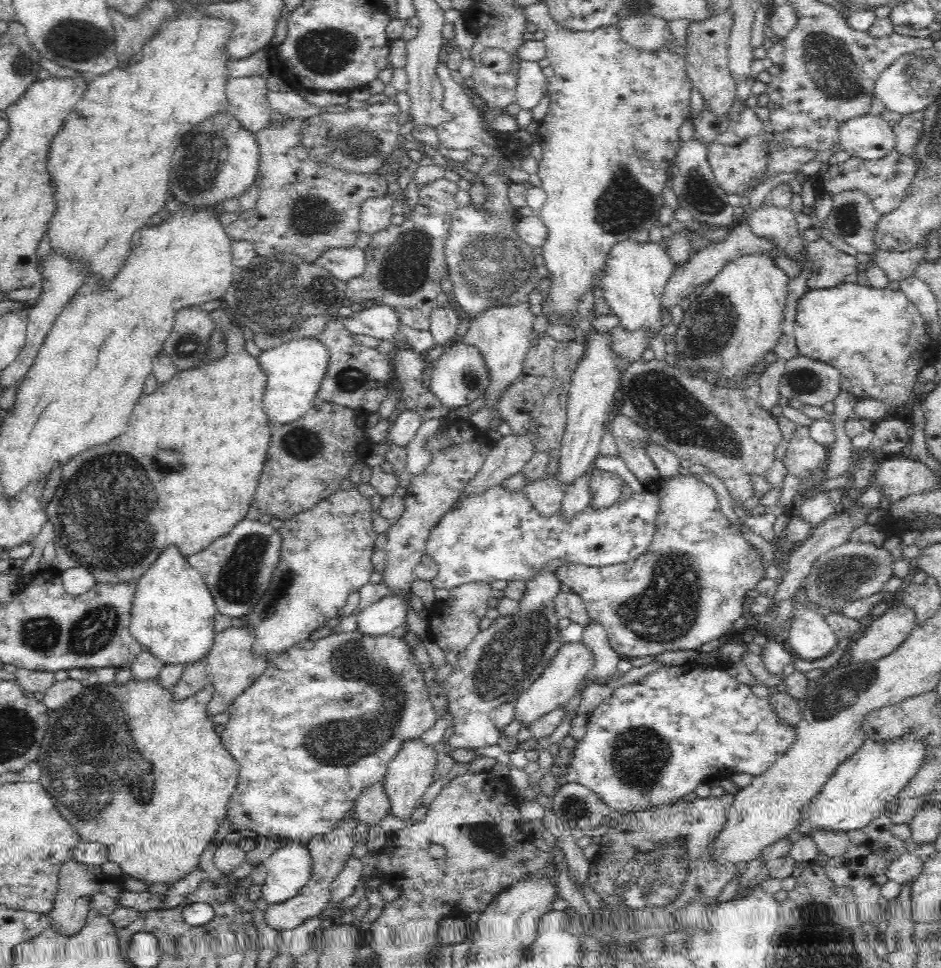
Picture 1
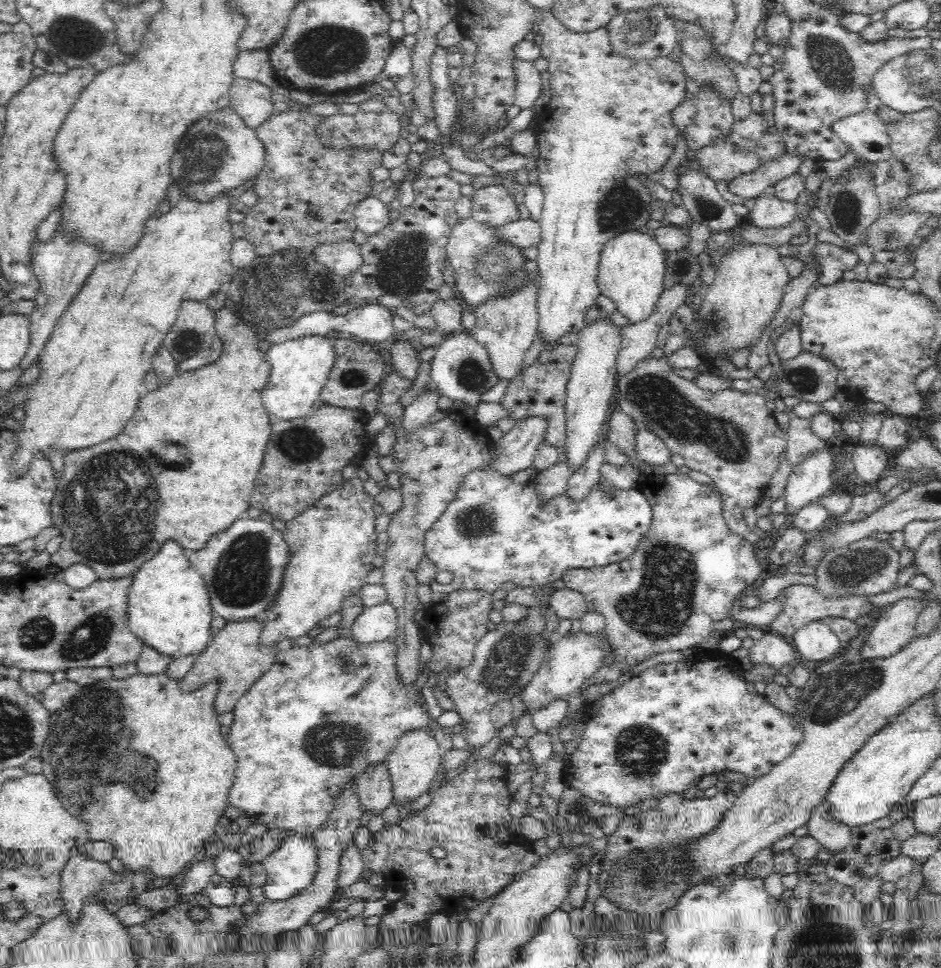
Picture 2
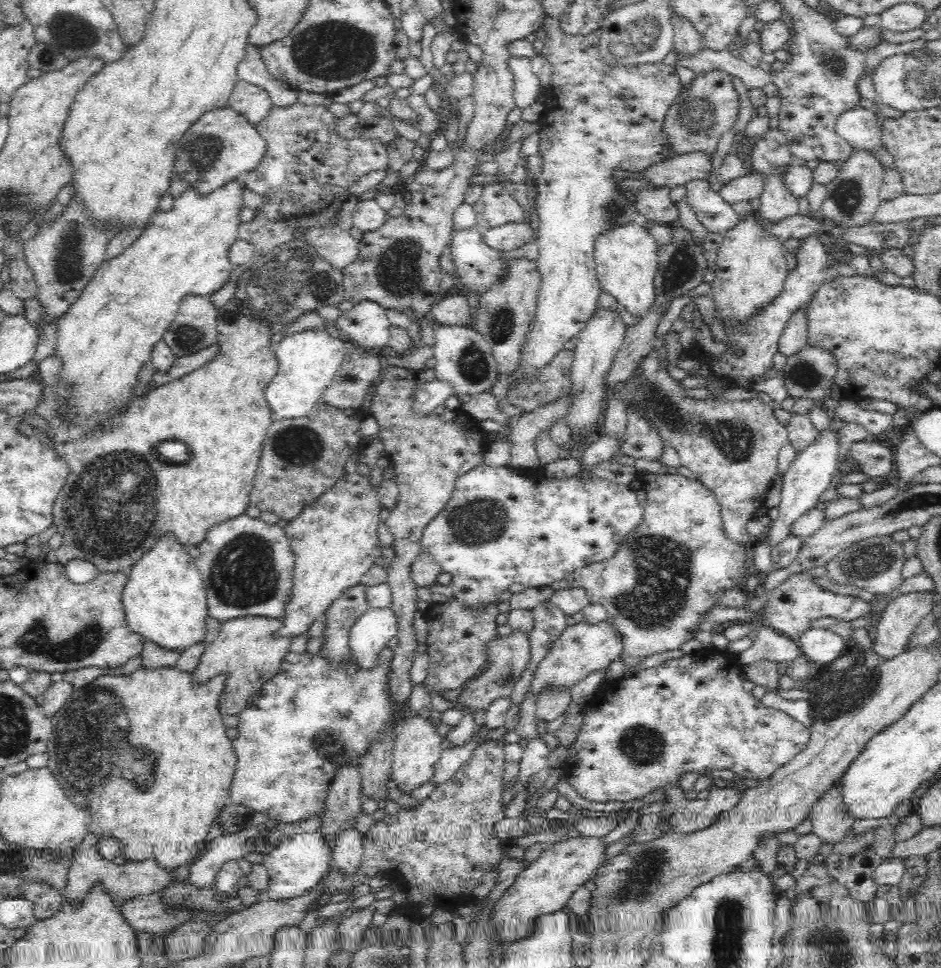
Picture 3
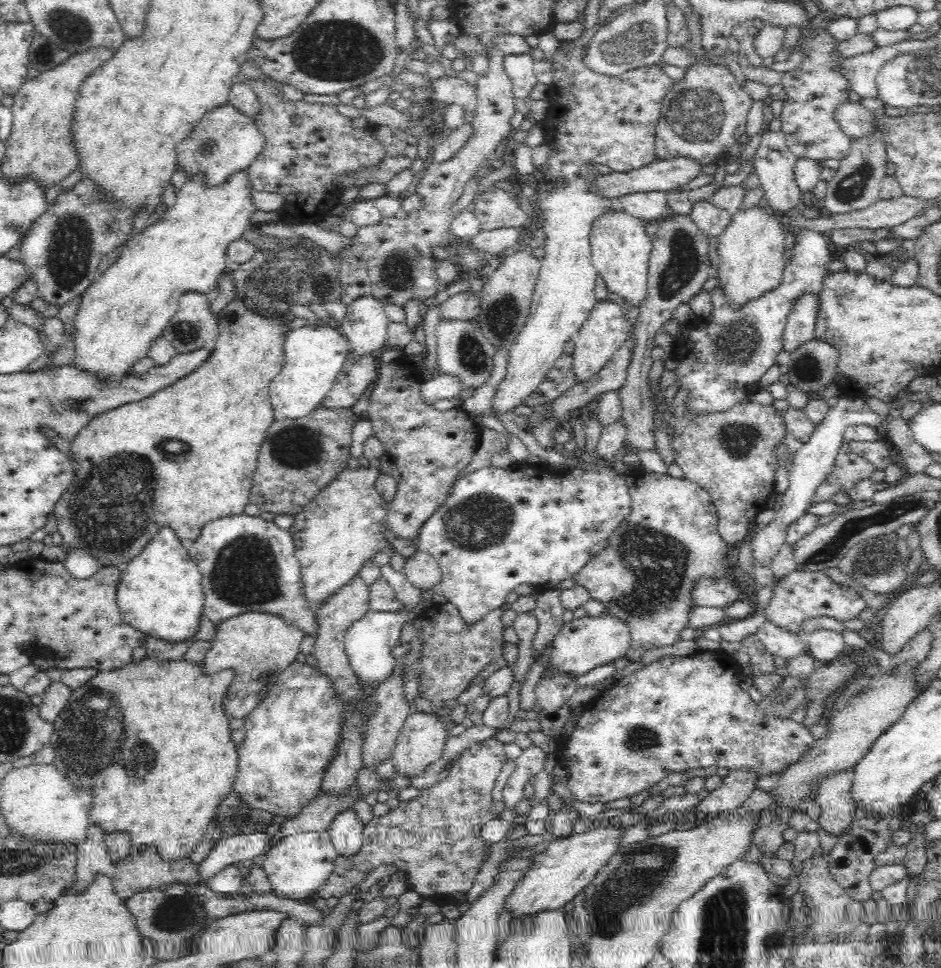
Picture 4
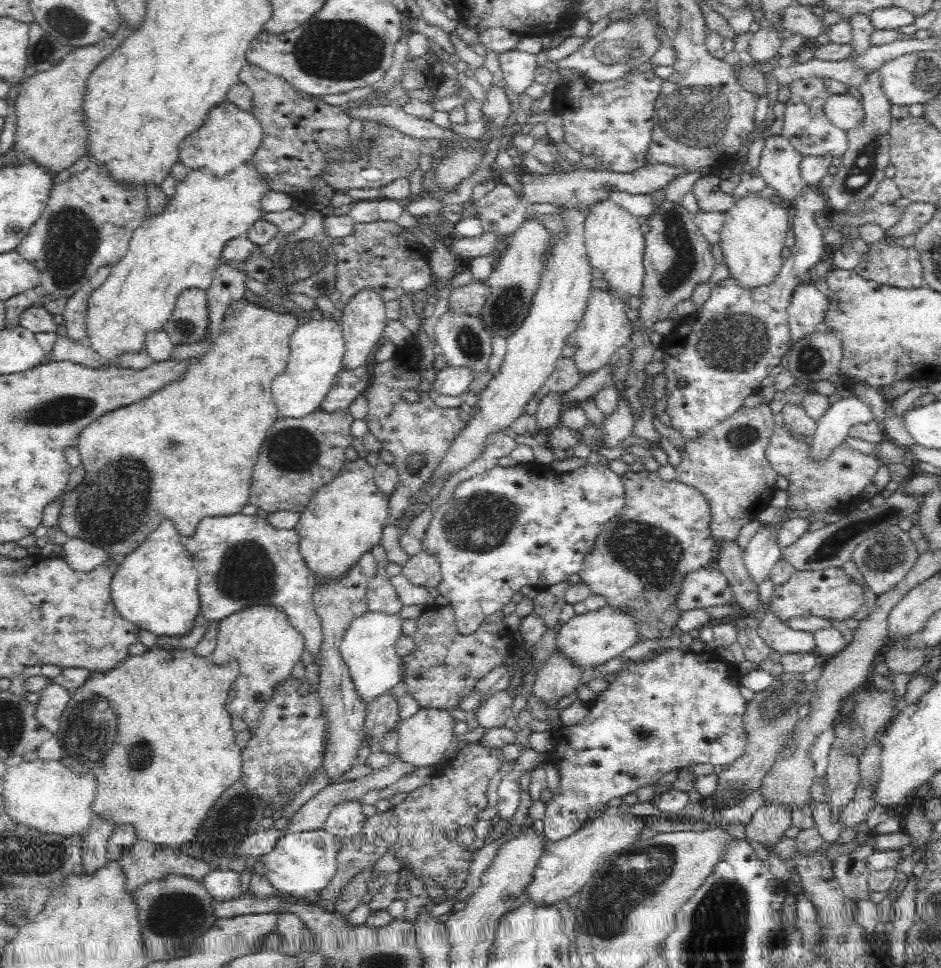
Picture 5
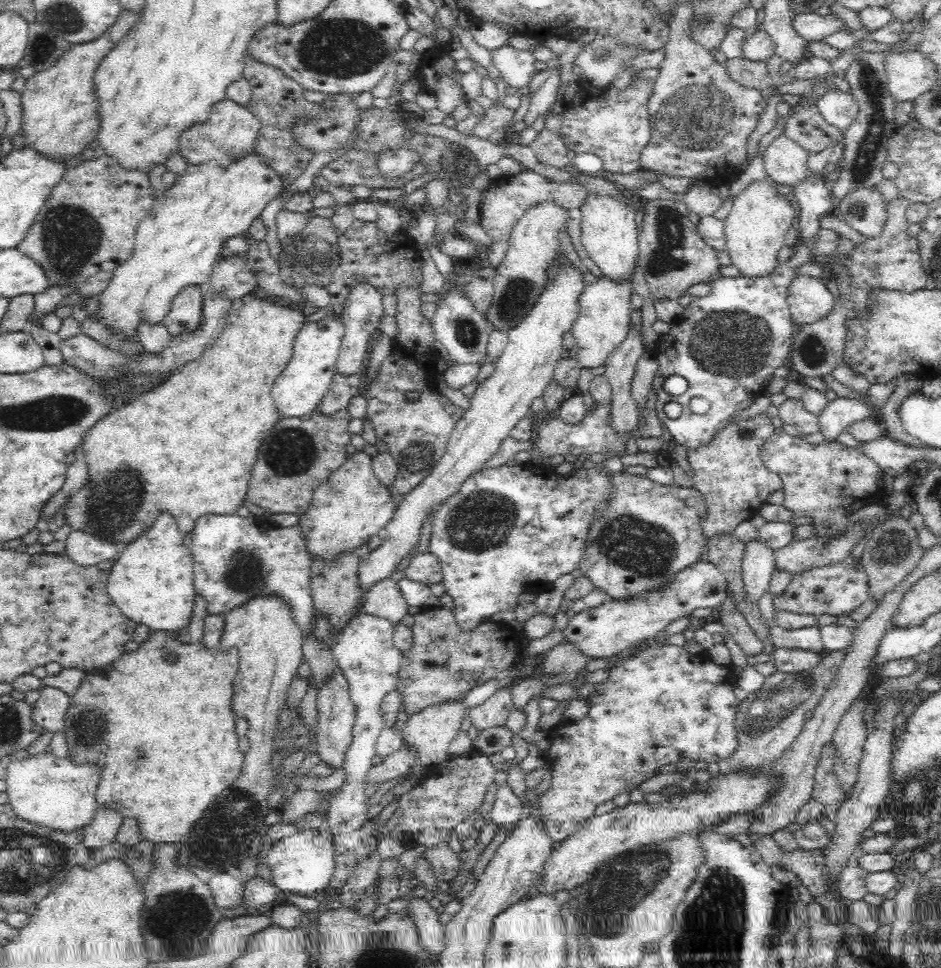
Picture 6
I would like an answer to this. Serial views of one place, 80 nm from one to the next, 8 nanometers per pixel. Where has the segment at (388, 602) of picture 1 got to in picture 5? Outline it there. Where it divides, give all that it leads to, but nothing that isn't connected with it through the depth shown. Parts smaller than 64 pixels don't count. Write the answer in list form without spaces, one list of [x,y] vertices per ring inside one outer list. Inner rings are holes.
[[[426,604],[406,606],[400,611],[399,615],[394,616],[367,610],[362,616],[358,616],[358,618],[352,620],[350,627],[346,630],[345,635],[342,636],[342,642],[340,642],[340,646],[338,646],[338,653],[340,653],[342,661],[346,663],[346,667],[348,667],[350,679],[352,679],[352,683],[354,683],[354,689],[356,689],[358,697],[360,697],[362,703],[366,704],[366,712],[368,703],[371,703],[384,693],[388,693],[401,680],[401,656],[396,652],[395,643],[398,635],[402,632],[402,620],[404,620],[404,618],[417,619],[426,609]]]

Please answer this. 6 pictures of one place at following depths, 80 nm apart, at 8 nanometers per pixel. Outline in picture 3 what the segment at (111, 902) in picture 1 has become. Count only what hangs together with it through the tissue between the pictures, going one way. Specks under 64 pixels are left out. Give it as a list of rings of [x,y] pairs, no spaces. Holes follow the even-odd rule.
[[[90,833],[81,845],[72,850],[74,862],[72,862],[68,871],[67,884],[60,893],[62,901],[70,901],[72,907],[76,907],[76,909],[82,907],[82,900],[85,900],[85,897],[94,888],[94,884],[103,884],[104,893],[112,897],[114,907],[122,909],[122,906],[131,897],[162,892],[178,882],[173,880],[173,872],[164,871],[164,869],[158,867],[154,857],[144,861],[126,861],[122,865],[102,859],[102,856],[98,853],[98,842],[100,842],[100,839],[94,833]]]

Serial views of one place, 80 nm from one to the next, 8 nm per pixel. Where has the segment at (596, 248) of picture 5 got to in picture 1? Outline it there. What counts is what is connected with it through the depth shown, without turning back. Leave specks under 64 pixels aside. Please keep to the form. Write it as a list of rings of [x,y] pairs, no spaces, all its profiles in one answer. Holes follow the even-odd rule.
[[[632,237],[612,244],[602,270],[597,288],[602,290],[603,298],[611,312],[620,318],[620,326],[627,331],[645,328],[656,335],[662,328],[660,323],[660,304],[666,283],[673,275],[671,258],[660,242],[635,241]]]

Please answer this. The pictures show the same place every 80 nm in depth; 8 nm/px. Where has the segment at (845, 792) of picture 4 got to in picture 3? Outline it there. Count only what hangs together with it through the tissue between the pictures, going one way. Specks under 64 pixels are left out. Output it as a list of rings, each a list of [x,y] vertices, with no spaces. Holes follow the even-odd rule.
[[[841,779],[836,780],[814,802],[809,818],[814,825],[812,833],[823,842],[834,846],[847,836],[849,829],[855,824],[855,819],[851,818],[845,803],[842,803]]]

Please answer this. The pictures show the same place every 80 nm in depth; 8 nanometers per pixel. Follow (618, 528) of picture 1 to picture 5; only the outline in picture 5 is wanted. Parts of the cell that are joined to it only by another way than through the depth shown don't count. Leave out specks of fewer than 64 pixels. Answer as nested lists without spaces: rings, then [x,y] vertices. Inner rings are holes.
[[[602,461],[593,465],[584,465],[569,473],[558,474],[548,465],[538,465],[535,462],[503,467],[496,465],[494,468],[486,469],[478,473],[474,478],[464,480],[455,490],[454,495],[446,504],[441,504],[435,509],[430,524],[427,526],[425,537],[423,538],[423,550],[428,554],[434,555],[441,566],[441,583],[437,586],[439,594],[450,598],[451,607],[454,611],[455,626],[457,632],[462,635],[470,635],[476,632],[491,614],[498,612],[511,602],[512,597],[517,592],[521,592],[524,586],[538,586],[538,588],[549,587],[568,580],[572,574],[576,574],[582,566],[585,556],[590,554],[594,548],[594,538],[600,532],[600,528],[612,518],[617,516],[625,506],[625,489],[621,479],[616,473],[608,469],[606,463]]]

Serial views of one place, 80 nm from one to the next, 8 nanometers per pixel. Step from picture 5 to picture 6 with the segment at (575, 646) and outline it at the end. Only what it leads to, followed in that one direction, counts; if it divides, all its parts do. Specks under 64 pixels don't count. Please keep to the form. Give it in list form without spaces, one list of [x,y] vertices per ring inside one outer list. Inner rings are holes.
[[[699,560],[692,567],[677,572],[662,591],[645,592],[632,599],[608,599],[596,607],[585,607],[567,623],[564,642],[573,643],[590,658],[608,658],[624,648],[630,648],[644,639],[658,638],[660,633],[684,614],[696,608],[718,606],[726,598],[727,580],[718,567],[708,560]]]

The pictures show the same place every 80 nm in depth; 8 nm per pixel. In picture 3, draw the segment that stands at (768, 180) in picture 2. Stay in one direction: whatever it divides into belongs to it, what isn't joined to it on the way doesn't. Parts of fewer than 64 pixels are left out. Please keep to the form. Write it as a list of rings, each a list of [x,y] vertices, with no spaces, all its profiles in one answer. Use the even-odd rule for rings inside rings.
[[[756,171],[746,173],[744,176],[732,179],[729,183],[720,188],[718,195],[720,199],[732,206],[738,202],[744,202],[761,196],[764,186],[764,177]]]

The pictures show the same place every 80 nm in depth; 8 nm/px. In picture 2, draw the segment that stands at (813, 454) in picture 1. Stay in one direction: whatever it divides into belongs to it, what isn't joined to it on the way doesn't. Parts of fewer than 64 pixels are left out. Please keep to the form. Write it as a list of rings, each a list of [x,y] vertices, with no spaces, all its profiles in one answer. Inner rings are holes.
[[[792,416],[785,448],[787,463],[790,466],[796,466],[798,462],[804,460],[804,456],[807,456],[808,452],[822,448],[825,443],[825,441],[814,434],[812,426],[807,419]]]

